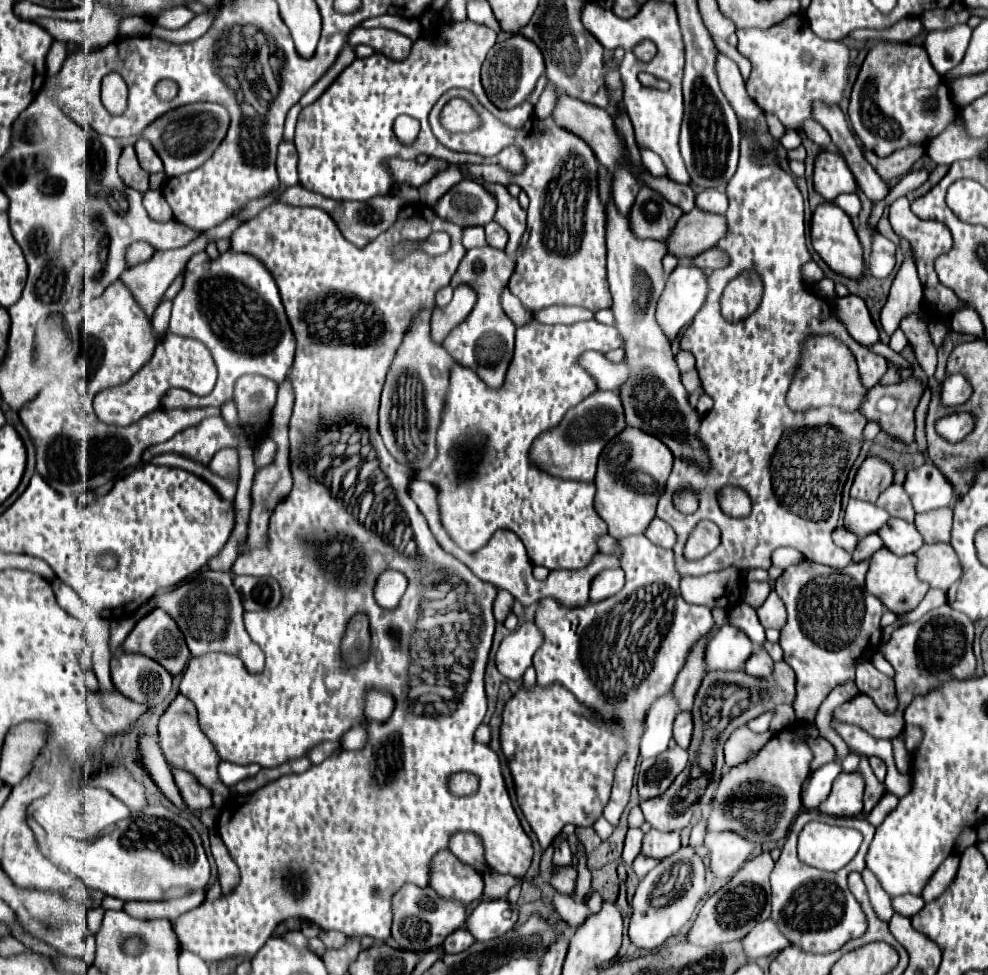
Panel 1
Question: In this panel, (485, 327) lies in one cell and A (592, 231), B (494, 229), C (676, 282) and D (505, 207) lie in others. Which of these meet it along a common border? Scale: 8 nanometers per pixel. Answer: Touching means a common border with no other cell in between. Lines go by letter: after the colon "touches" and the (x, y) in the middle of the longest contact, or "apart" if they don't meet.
A: touches (512, 273)
B: touches (495, 247)
C: apart
D: touches (508, 255)

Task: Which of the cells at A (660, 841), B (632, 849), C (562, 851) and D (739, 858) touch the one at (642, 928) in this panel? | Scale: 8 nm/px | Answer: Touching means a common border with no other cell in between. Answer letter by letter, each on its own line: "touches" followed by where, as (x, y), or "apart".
A: touches (671, 854)
B: apart
C: apart
D: touches (708, 861)

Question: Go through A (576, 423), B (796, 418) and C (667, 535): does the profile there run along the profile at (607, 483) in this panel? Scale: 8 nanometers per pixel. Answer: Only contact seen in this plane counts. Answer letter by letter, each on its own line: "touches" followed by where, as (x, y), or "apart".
A: touches (602, 449)
B: touches (664, 485)
C: touches (648, 525)

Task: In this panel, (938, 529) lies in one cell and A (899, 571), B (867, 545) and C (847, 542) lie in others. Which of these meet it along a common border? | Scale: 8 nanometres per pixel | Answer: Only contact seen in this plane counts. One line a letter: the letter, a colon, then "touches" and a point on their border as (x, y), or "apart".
A: apart
B: apart
C: apart

